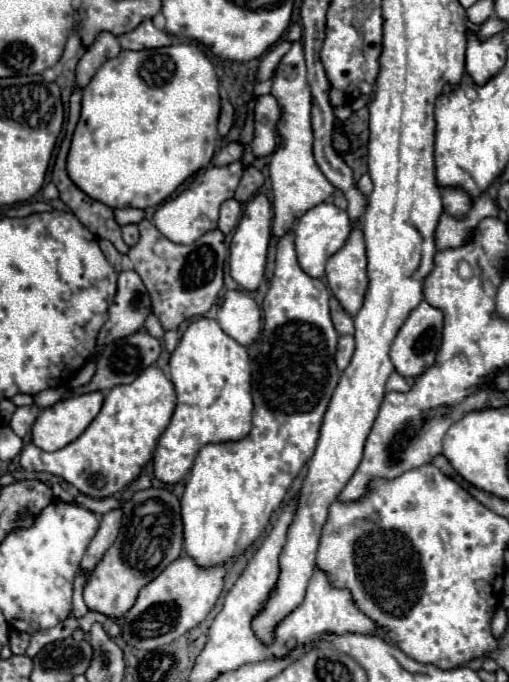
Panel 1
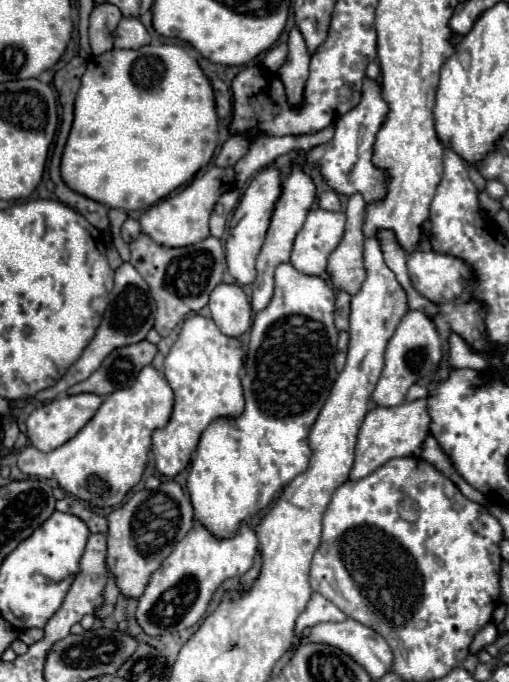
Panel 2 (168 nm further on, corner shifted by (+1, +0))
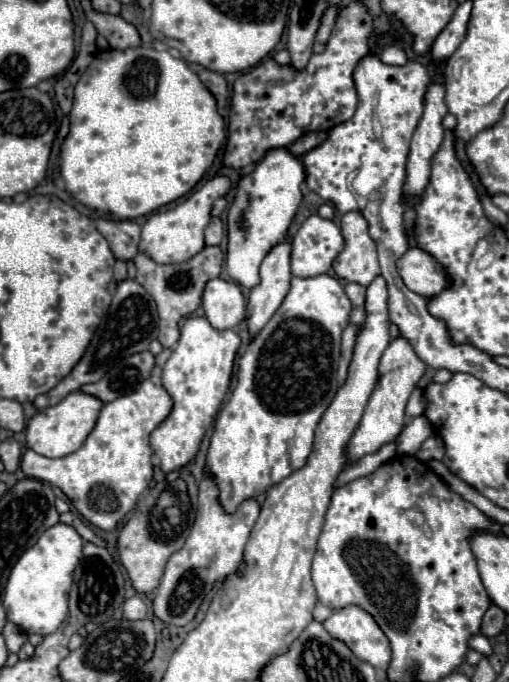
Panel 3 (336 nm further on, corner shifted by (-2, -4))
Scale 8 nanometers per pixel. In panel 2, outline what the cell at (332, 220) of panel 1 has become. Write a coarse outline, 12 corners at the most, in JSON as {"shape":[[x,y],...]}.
{"shape":[[314,209],[290,263],[322,275],[344,233],[344,213]]}

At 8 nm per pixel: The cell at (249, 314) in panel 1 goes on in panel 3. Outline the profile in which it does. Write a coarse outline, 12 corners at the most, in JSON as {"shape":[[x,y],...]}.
{"shape":[[213,279],[203,293],[215,329],[235,329],[247,315],[237,283]]}

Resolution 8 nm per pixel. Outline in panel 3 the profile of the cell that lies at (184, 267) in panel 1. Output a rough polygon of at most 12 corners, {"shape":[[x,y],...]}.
{"shape":[[205,247],[187,263],[135,255],[135,281],[161,311],[159,341],[179,339],[179,319],[201,307],[223,251]]}

